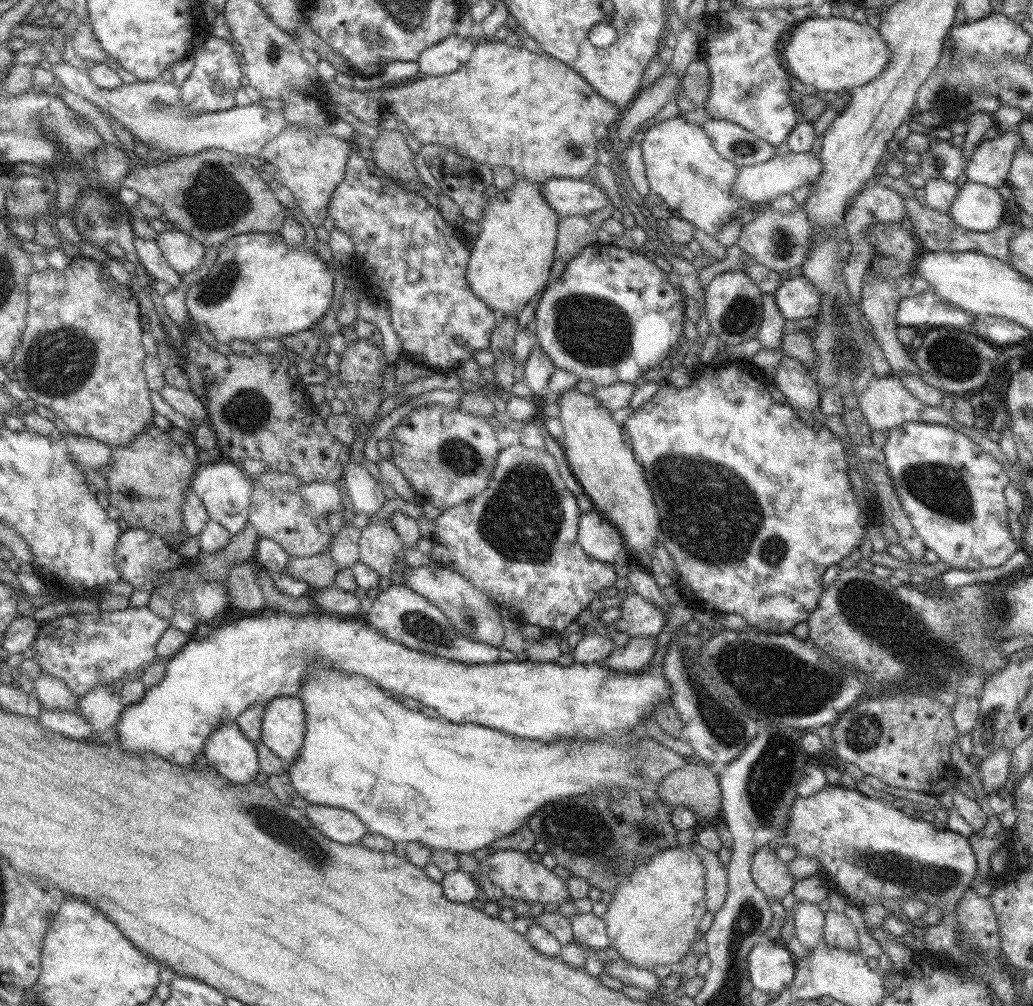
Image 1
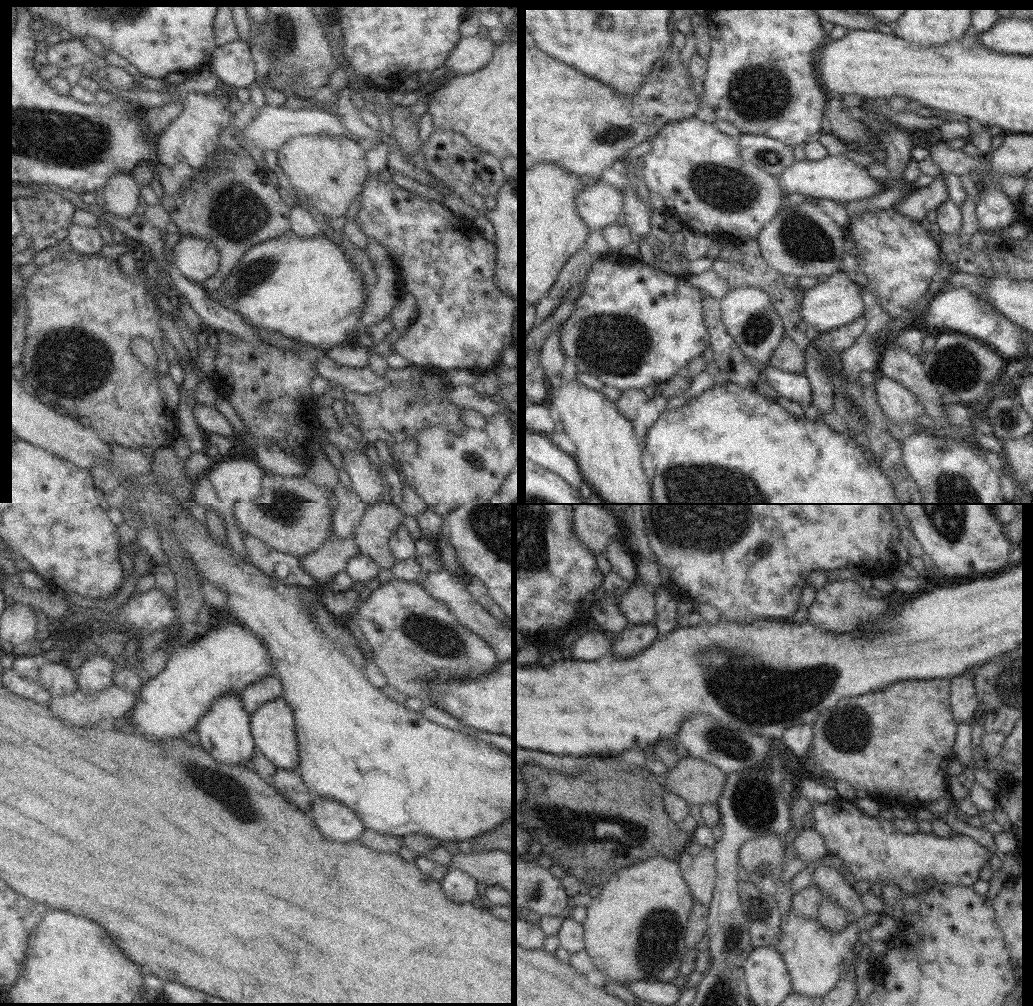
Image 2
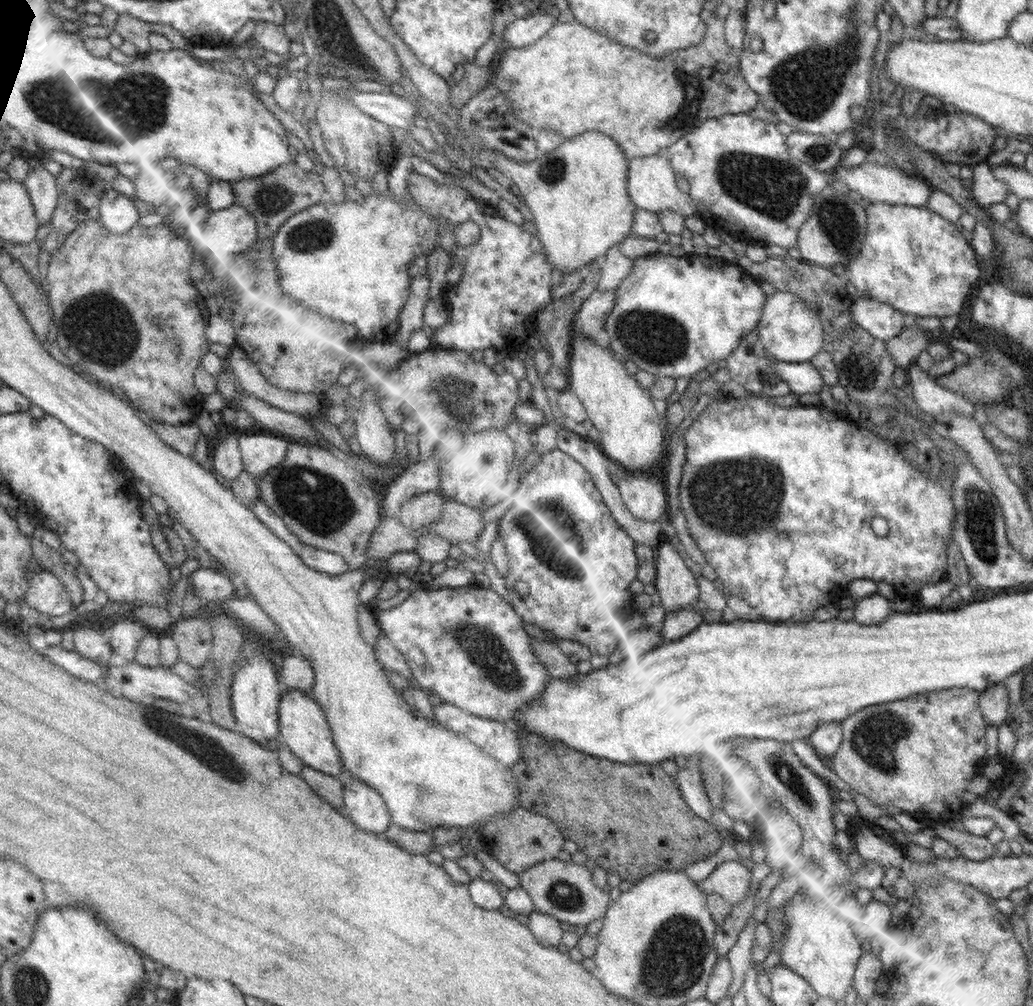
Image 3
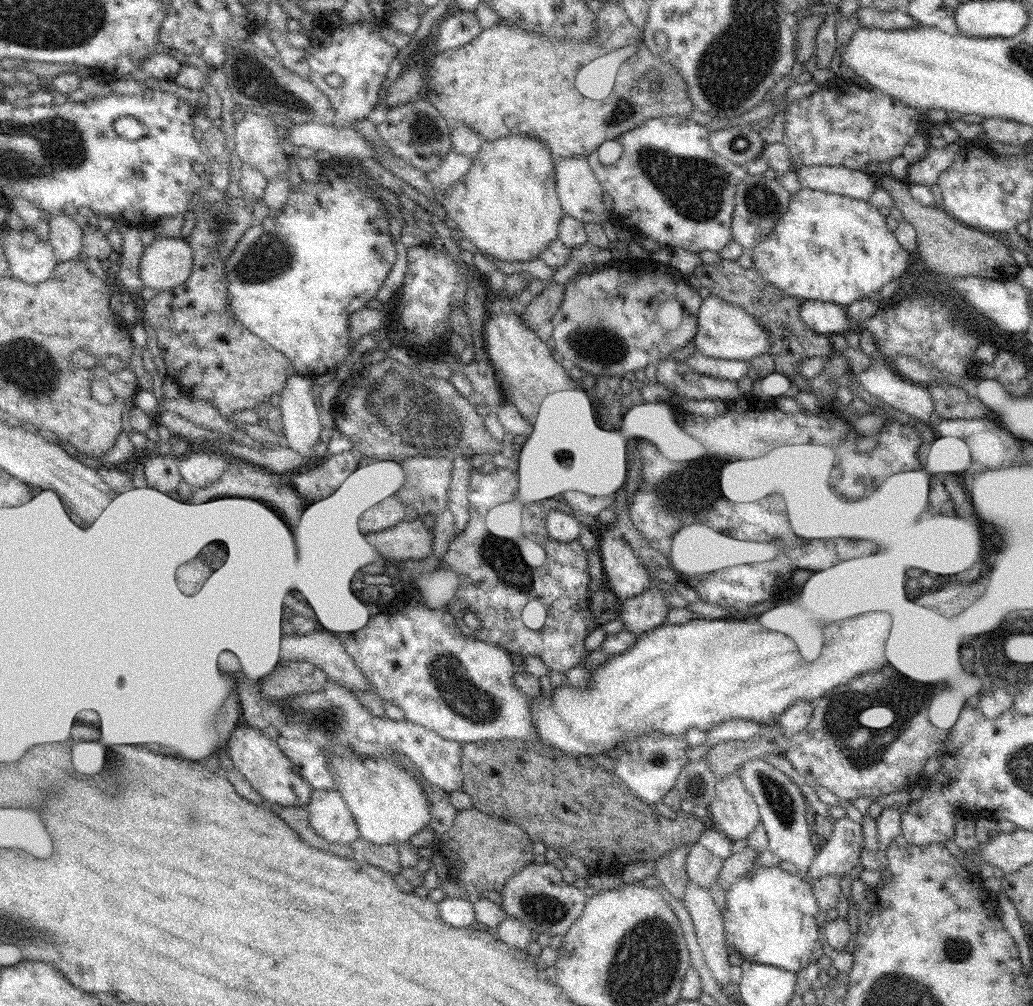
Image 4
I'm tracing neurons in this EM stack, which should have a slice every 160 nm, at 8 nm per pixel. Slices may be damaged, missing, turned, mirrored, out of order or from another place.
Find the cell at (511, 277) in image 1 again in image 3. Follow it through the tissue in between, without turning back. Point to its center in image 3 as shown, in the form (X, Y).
(577, 193)

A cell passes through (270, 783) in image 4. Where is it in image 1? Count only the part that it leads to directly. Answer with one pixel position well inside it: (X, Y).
(285, 724)

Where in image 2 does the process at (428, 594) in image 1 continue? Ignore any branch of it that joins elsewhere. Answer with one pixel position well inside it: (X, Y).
(448, 590)

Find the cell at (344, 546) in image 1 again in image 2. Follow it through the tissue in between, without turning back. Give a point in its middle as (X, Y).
(343, 523)

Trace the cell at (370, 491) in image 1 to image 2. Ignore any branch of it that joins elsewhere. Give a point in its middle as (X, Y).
(366, 483)

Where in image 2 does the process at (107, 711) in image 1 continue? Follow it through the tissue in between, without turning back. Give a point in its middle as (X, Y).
(96, 674)

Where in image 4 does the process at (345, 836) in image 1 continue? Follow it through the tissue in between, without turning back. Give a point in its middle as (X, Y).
(330, 819)

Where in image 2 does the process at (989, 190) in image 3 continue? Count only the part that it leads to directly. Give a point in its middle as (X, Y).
(926, 199)

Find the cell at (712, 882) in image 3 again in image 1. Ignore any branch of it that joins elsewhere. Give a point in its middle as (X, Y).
(716, 880)

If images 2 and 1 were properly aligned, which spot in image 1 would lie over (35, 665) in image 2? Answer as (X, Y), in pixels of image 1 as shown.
(41, 668)

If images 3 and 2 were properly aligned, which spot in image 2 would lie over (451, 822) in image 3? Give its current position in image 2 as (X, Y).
(428, 822)

